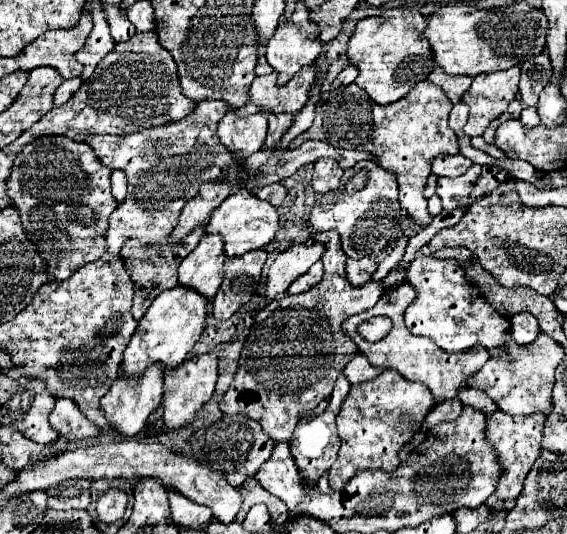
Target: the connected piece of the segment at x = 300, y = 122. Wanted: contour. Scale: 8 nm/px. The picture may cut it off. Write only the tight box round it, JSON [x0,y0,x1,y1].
[279,86,319,148]

